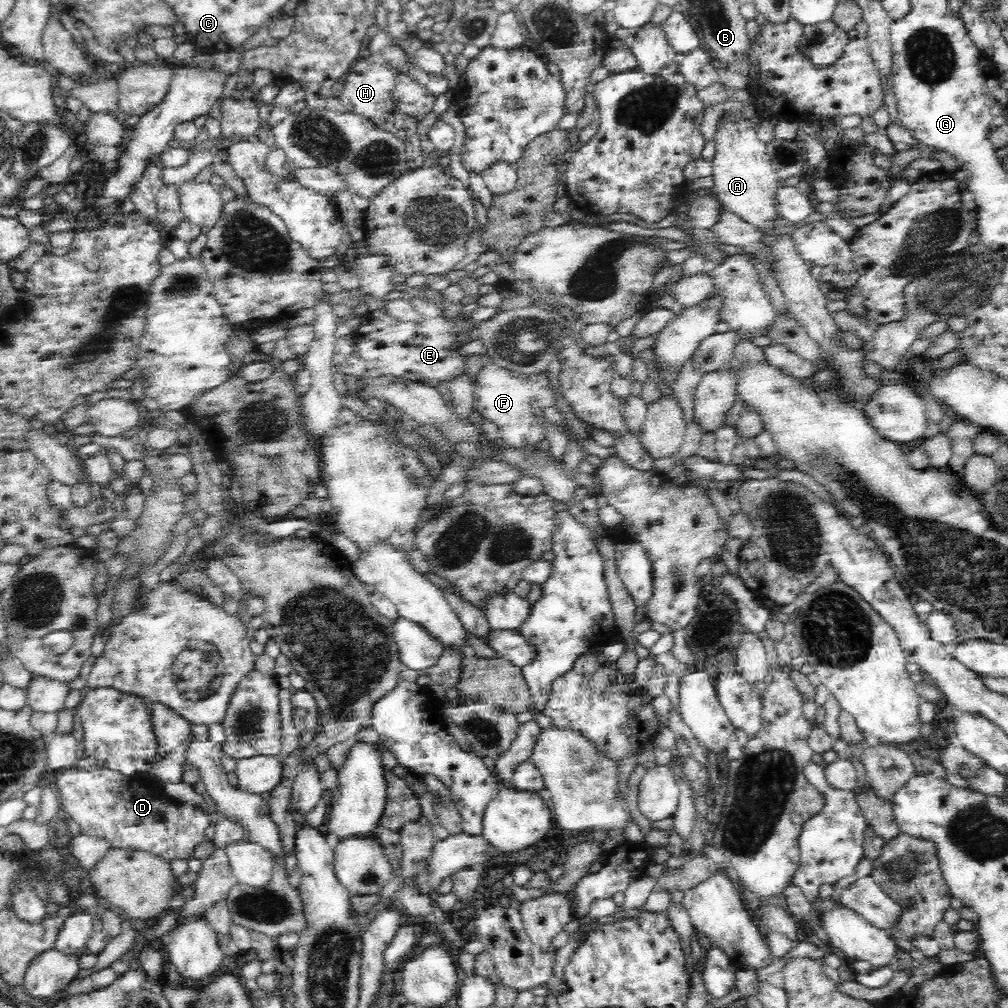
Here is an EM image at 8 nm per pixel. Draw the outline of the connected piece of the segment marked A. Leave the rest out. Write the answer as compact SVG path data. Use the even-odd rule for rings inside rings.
M725 111L717 122L715 155L713 157L713 195L742 220L762 232L772 230L772 220L779 217L776 193L780 179L767 155L767 144L758 139L756 128L740 112Z

